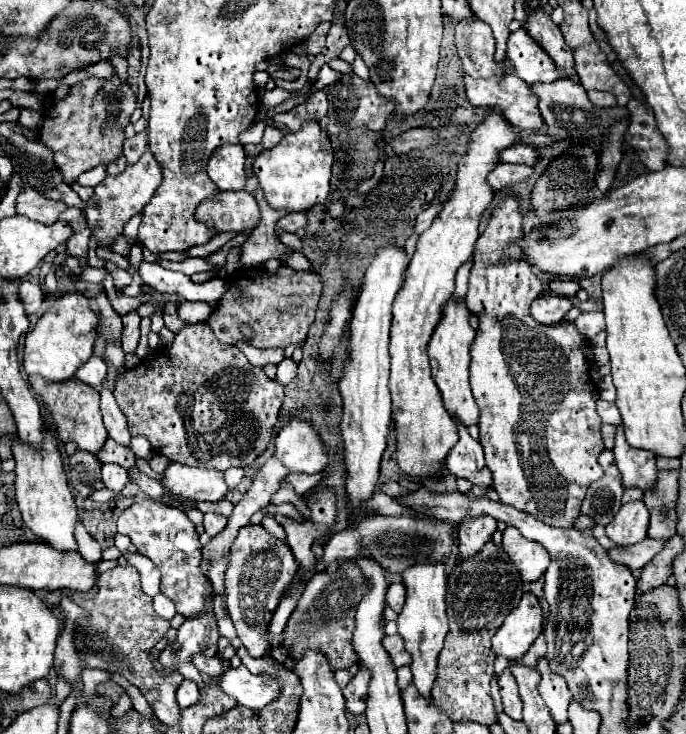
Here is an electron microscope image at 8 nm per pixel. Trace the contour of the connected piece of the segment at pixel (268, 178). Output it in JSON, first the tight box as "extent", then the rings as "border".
{"extent":[254,122,334,212],"border":[[[306,122],[300,132],[286,134],[278,146],[264,150],[254,162],[254,174],[260,180],[266,202],[276,210],[306,212],[314,204],[324,204],[330,194],[330,172],[334,150],[328,134],[318,122]]]}

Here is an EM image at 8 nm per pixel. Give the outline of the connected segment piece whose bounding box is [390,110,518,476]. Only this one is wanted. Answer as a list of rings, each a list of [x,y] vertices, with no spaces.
[[[490,110],[486,120],[470,134],[468,152],[458,164],[456,188],[444,204],[444,210],[434,218],[434,224],[420,236],[416,252],[406,268],[404,286],[392,306],[390,392],[398,440],[396,458],[400,470],[410,476],[436,476],[444,464],[444,456],[458,442],[456,422],[444,408],[440,390],[434,386],[426,346],[436,322],[440,320],[444,302],[454,292],[456,270],[472,260],[480,216],[494,196],[492,188],[486,186],[486,176],[498,164],[498,152],[516,144],[516,138],[518,134],[512,124],[498,110]]]

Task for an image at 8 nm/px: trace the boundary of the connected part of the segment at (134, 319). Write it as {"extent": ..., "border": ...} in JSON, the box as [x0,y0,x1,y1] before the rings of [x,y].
{"extent":[122,310,140,352],"border":[[[136,310],[122,316],[122,350],[136,352],[140,340],[140,314]]]}

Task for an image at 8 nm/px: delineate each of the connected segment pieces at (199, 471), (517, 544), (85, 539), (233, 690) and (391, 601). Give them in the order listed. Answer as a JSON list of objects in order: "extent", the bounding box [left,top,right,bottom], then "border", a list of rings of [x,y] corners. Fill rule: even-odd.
[{"extent":[164,462,228,502],"border":[[[170,462],[164,470],[164,486],[188,500],[206,502],[218,502],[228,492],[224,472],[212,468],[192,468],[176,462]]]},{"extent":[502,528,550,576],"border":[[[506,528],[502,536],[502,546],[520,570],[520,576],[542,576],[550,564],[546,548],[540,542],[526,540],[520,530]]]},{"extent":[76,522,102,564],"border":[[[82,522],[76,524],[76,540],[80,546],[80,554],[86,562],[90,564],[98,564],[102,560],[102,548],[100,544],[86,532],[86,528],[82,526]]]},{"extent":[220,666,278,710],"border":[[[238,666],[222,674],[220,690],[232,696],[240,706],[260,710],[278,696],[278,682],[270,676],[256,676],[248,668]]]},{"extent":[386,582,406,612],"border":[[[400,582],[390,584],[388,594],[386,594],[386,604],[388,604],[394,612],[400,612],[402,606],[404,606],[404,600],[406,600],[406,588],[404,588]]]}]

